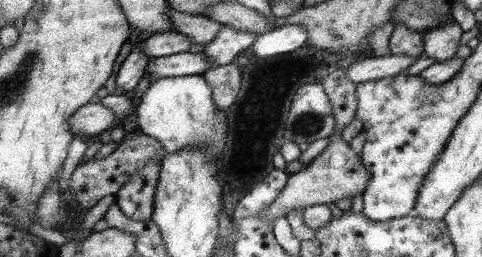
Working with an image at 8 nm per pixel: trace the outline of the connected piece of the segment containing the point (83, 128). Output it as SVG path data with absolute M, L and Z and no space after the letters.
M88 103L72 113L70 130L78 135L100 135L114 124L118 114L100 103Z

